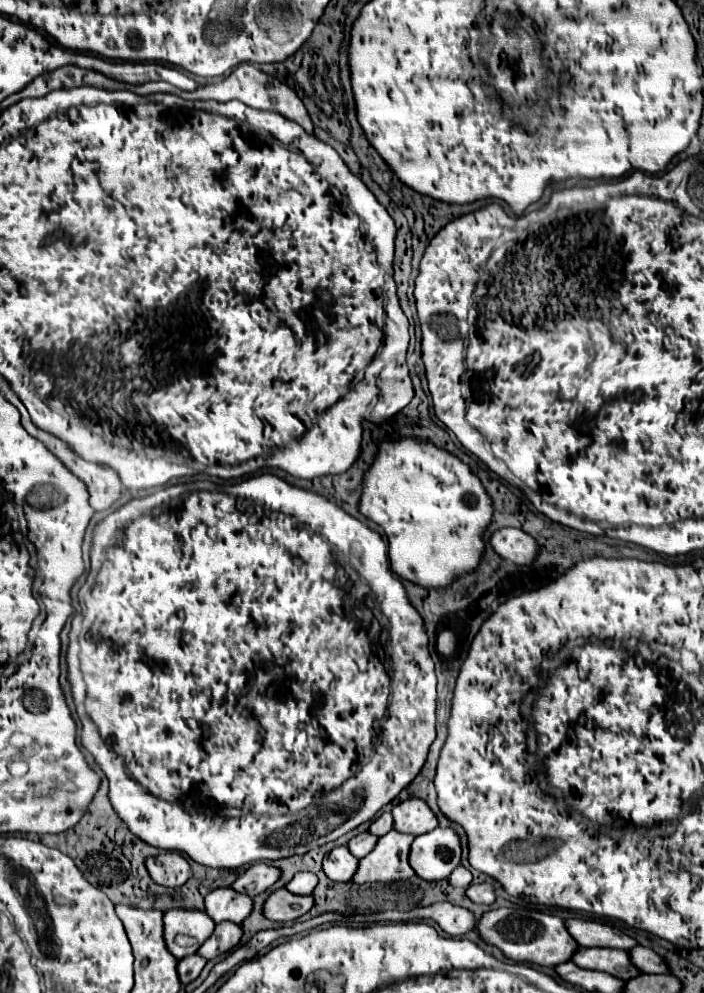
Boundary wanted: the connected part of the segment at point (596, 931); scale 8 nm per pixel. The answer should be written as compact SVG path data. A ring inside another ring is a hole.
M568 919L566 927L582 947L610 947L610 949L630 951L632 947L638 945L632 937L622 933L618 927L610 927L598 921Z

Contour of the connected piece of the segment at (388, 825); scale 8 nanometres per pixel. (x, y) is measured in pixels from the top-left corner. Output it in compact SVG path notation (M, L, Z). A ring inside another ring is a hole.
M382 813L372 825L370 825L370 833L374 833L374 835L378 835L378 837L382 837L382 835L386 835L388 831L392 831L394 829L394 823L392 823L392 813Z

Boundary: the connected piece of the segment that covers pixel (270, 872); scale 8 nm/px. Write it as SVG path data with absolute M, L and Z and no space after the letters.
M254 863L238 875L238 879L232 883L232 889L248 893L250 897L256 897L264 893L268 887L272 887L280 879L280 875L282 871L278 867L272 867L266 863Z

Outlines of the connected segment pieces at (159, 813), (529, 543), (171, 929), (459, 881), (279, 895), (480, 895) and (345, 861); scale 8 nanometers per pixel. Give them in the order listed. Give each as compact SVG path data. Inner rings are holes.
M265 472L252 475L250 479L236 484L236 487L238 487L238 497L228 491L222 491L220 487L212 491L200 491L198 485L196 487L172 485L152 497L132 499L130 503L122 505L120 511L140 511L142 517L128 523L120 531L112 547L108 547L108 543L112 543L112 539L116 537L116 515L110 513L94 529L94 549L90 553L91 567L85 585L82 585L78 593L81 611L76 611L73 615L69 633L70 647L68 647L68 679L72 683L74 703L80 705L80 699L85 699L85 710L88 711L86 713L84 707L76 707L76 713L82 721L82 745L94 755L94 759L98 761L106 777L110 777L110 801L114 805L114 811L130 827L130 831L138 835L142 841L146 841L148 845L154 845L166 851L184 853L196 863L202 863L208 867L226 867L226 869L238 869L240 865L262 861L262 859L282 859L292 855L304 855L314 847L326 845L328 841L336 841L344 833L356 829L360 823L370 821L376 815L376 811L380 811L386 803L398 797L398 793L420 773L422 765L426 763L428 749L436 739L436 673L428 653L428 637L422 625L422 617L410 605L400 579L390 569L388 545L382 541L382 537L376 531L370 531L358 519L344 513L332 501L328 499L322 501L320 499L322 495L298 489L274 474ZM330 543L336 545L336 549L342 555L336 553ZM170 621L174 623L174 627L168 627ZM320 623L328 623L328 629L332 631L330 635L326 635L328 643L320 643ZM384 643L390 643L392 659L388 659L388 651L384 651ZM84 682L88 685L88 695L86 695ZM388 683L392 683L390 707L388 707ZM182 803L188 807L200 805L206 811L192 813ZM316 809L320 809L320 817L324 819L326 835L316 835L316 829L310 829L308 837L306 837L306 831L302 837L296 837L298 825L304 819L308 819Z
M512 527L498 529L490 537L490 543L500 557L516 565L532 565L538 555L536 539L524 533L522 529L512 529Z
M170 909L164 913L164 939L172 955L178 959L192 955L198 951L198 947L212 935L216 923L208 919L206 911L198 909ZM188 935L194 941L190 945L178 945L176 937Z
M456 867L454 871L452 871L452 875L448 877L448 881L450 881L450 885L452 887L468 887L470 883L472 883L472 873L466 869L466 867Z
M286 889L274 891L264 903L264 915L272 921L296 921L314 907L312 895L292 895Z
M482 883L482 885L470 885L466 895L474 901L474 903L486 903L492 905L496 901L496 893L494 893L494 885L490 883Z
M346 845L336 847L334 851L330 851L330 855L324 857L324 873L334 879L334 881L350 881L356 873L358 867L358 859L348 851Z

